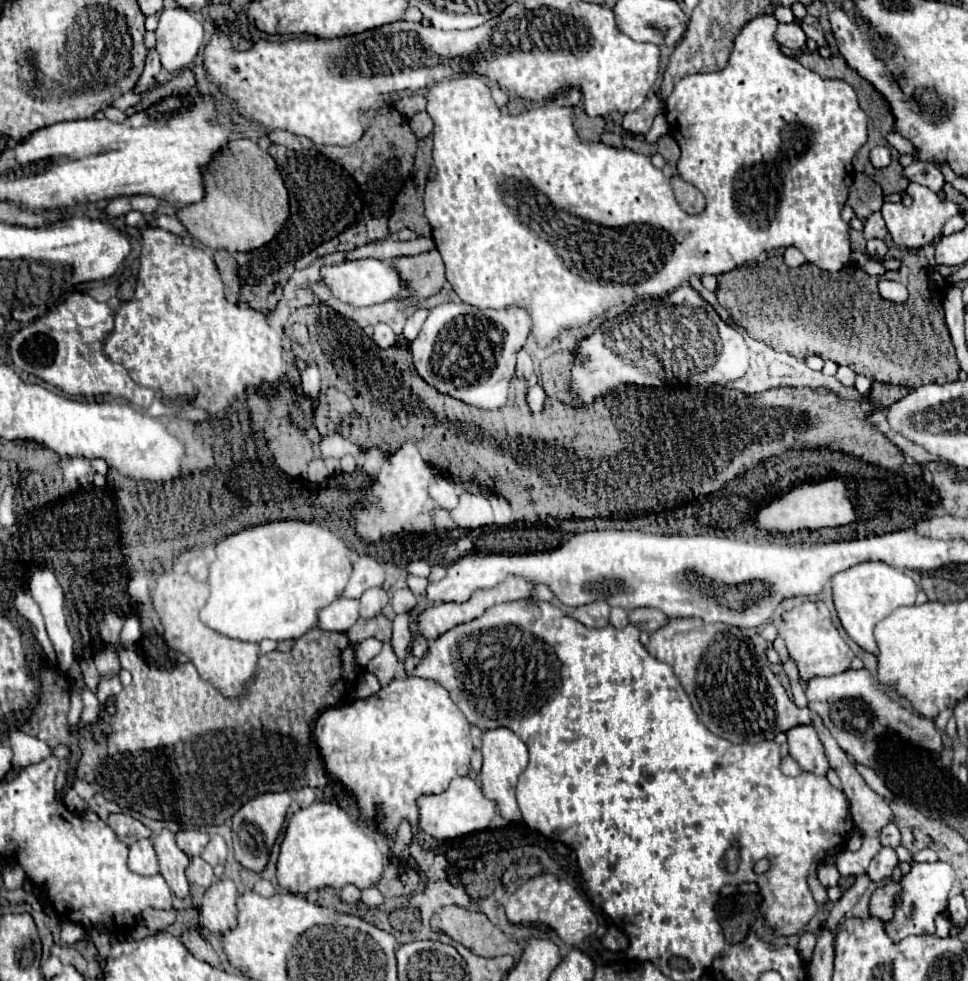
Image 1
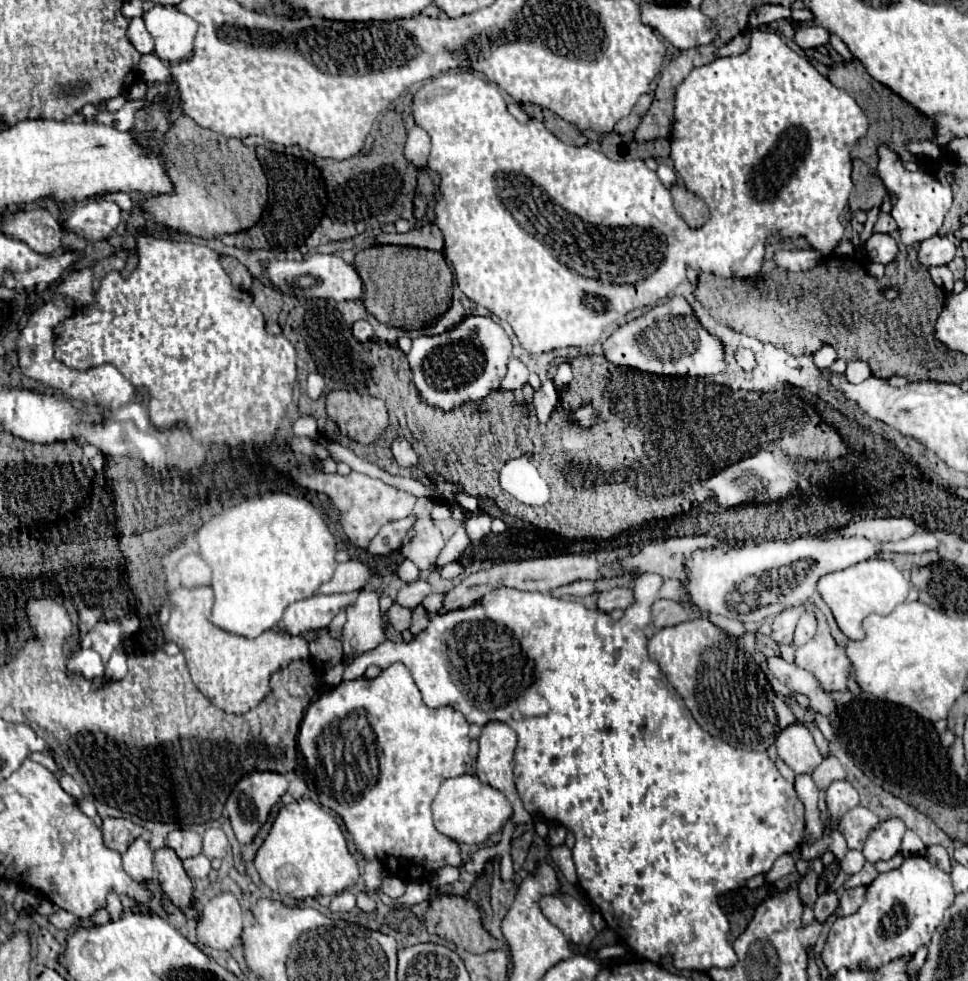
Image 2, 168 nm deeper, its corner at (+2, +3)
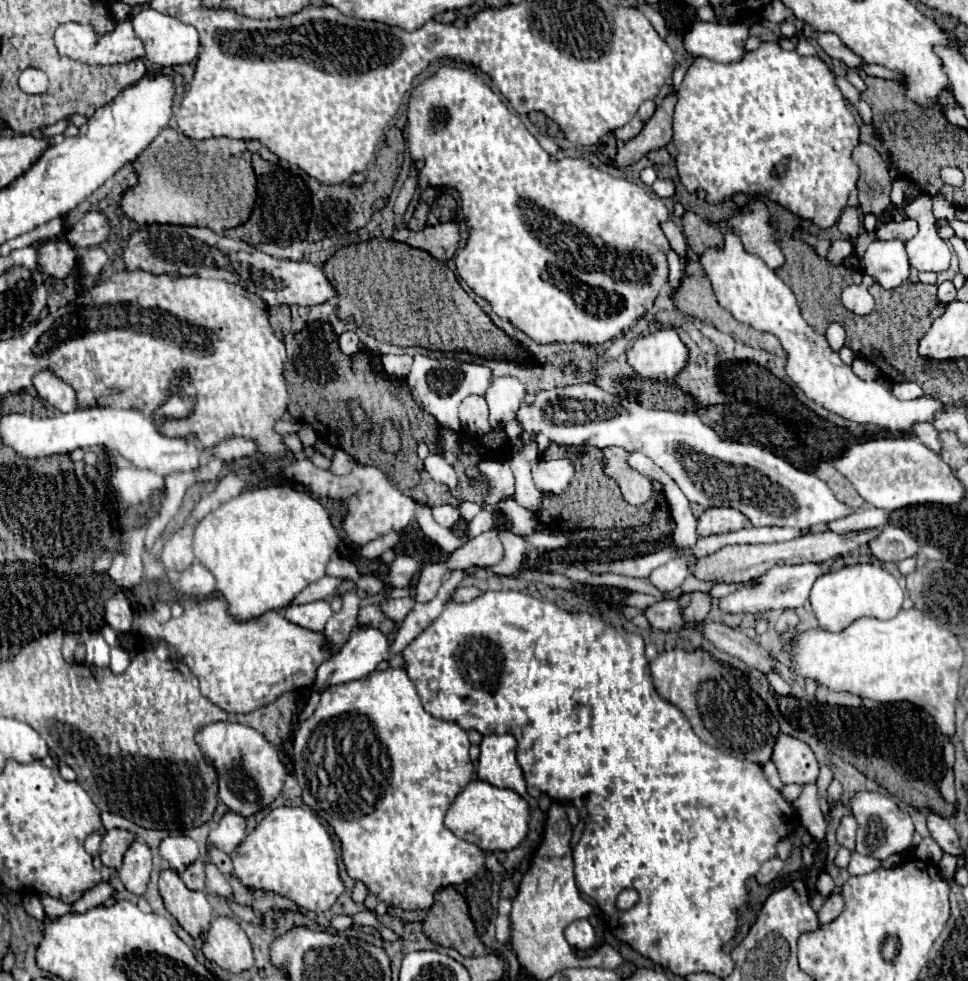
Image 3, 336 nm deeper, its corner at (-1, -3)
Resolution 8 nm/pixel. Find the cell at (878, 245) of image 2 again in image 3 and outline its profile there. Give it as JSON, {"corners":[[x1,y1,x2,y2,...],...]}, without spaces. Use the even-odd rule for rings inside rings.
{"corners":[[872,241,862,257,862,271,876,279,884,289,898,287,908,279,908,255,904,243,894,241]]}

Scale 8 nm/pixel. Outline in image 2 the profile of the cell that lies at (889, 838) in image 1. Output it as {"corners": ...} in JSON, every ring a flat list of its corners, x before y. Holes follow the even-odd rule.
{"corners":[[853,807,839,821,839,831,847,839,849,849,863,849,865,837,873,825,879,825,879,817,869,813,865,807]]}

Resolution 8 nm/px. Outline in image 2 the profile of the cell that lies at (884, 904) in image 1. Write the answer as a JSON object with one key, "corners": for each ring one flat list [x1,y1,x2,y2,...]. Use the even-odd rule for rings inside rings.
{"corners":[[855,887,855,889,847,889,839,895,839,907,837,907,837,917,843,917,843,915,849,915,849,913,855,913,863,901,863,895,865,895,865,887]]}

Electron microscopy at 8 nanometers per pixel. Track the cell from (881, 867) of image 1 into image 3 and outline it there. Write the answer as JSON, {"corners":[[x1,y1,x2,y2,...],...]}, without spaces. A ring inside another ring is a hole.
{"corners":[[858,793,852,801,852,815,858,821,858,835,856,835,856,851,874,859,888,859,894,853,904,853,910,847,914,825,908,811,900,809,890,797,880,793]]}

